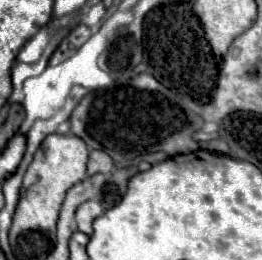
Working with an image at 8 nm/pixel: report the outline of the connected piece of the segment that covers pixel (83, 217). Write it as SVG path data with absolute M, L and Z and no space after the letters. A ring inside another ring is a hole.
M95 200L83 202L83 204L77 208L77 224L79 224L79 230L91 236L91 234L93 234L91 224L93 224L93 220L95 220L97 216L101 216L101 214L103 214L103 208L101 208L99 202L95 202Z

